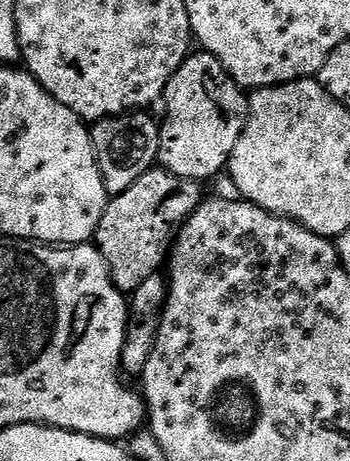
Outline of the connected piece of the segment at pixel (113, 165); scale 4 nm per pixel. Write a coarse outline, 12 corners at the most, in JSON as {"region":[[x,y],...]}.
{"region":[[146,111],[93,122],[107,194],[155,168],[162,131]]}

